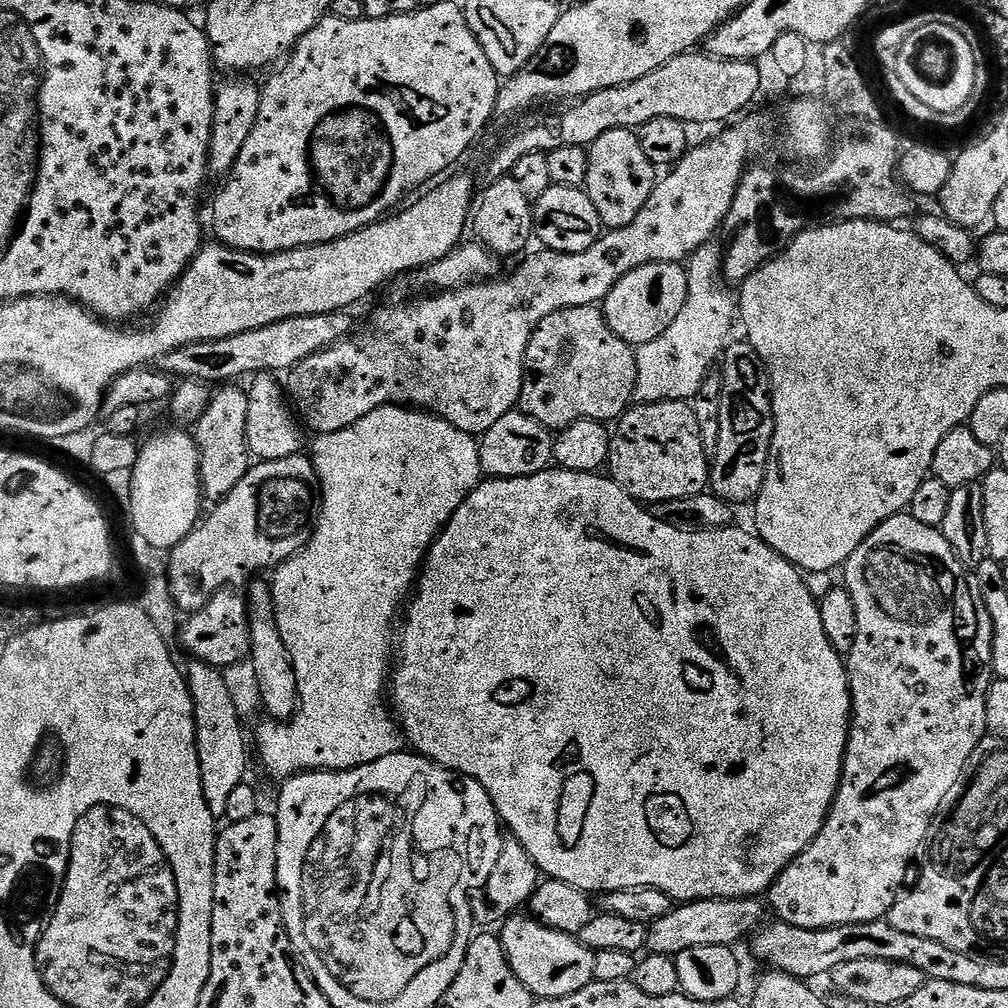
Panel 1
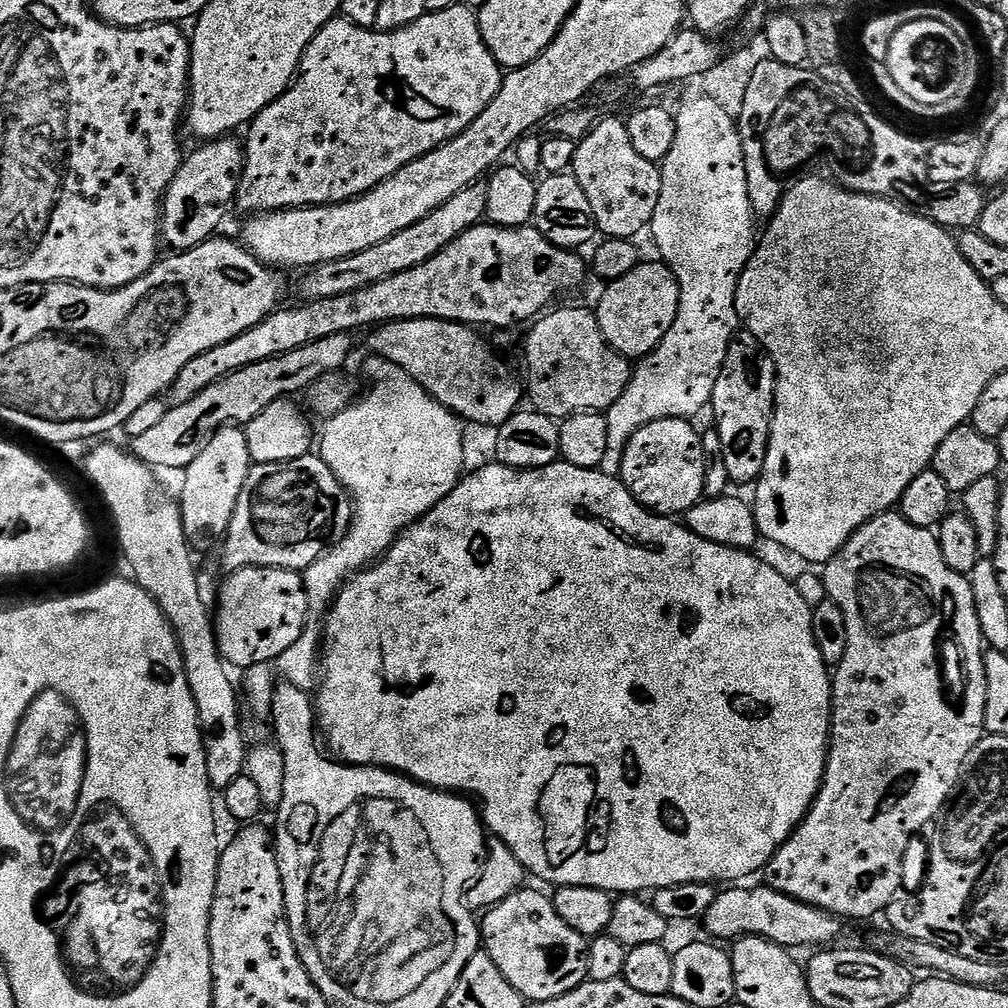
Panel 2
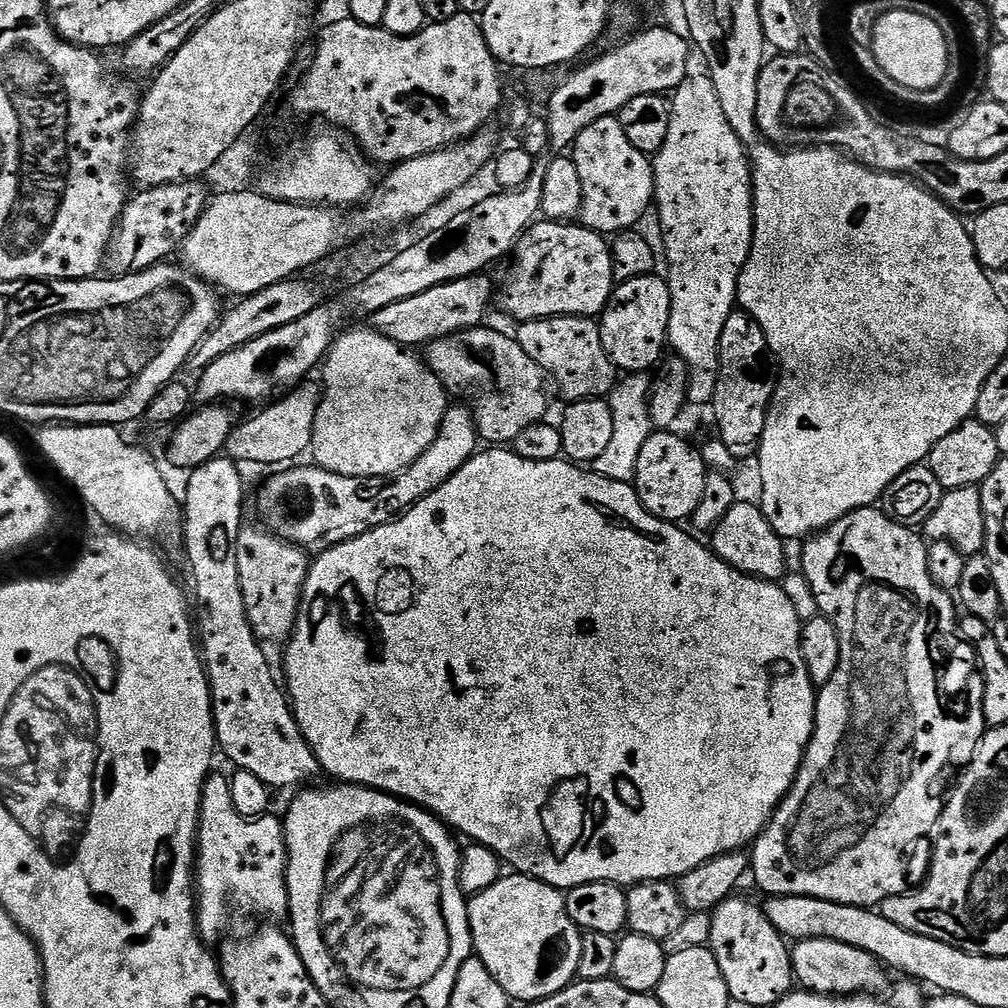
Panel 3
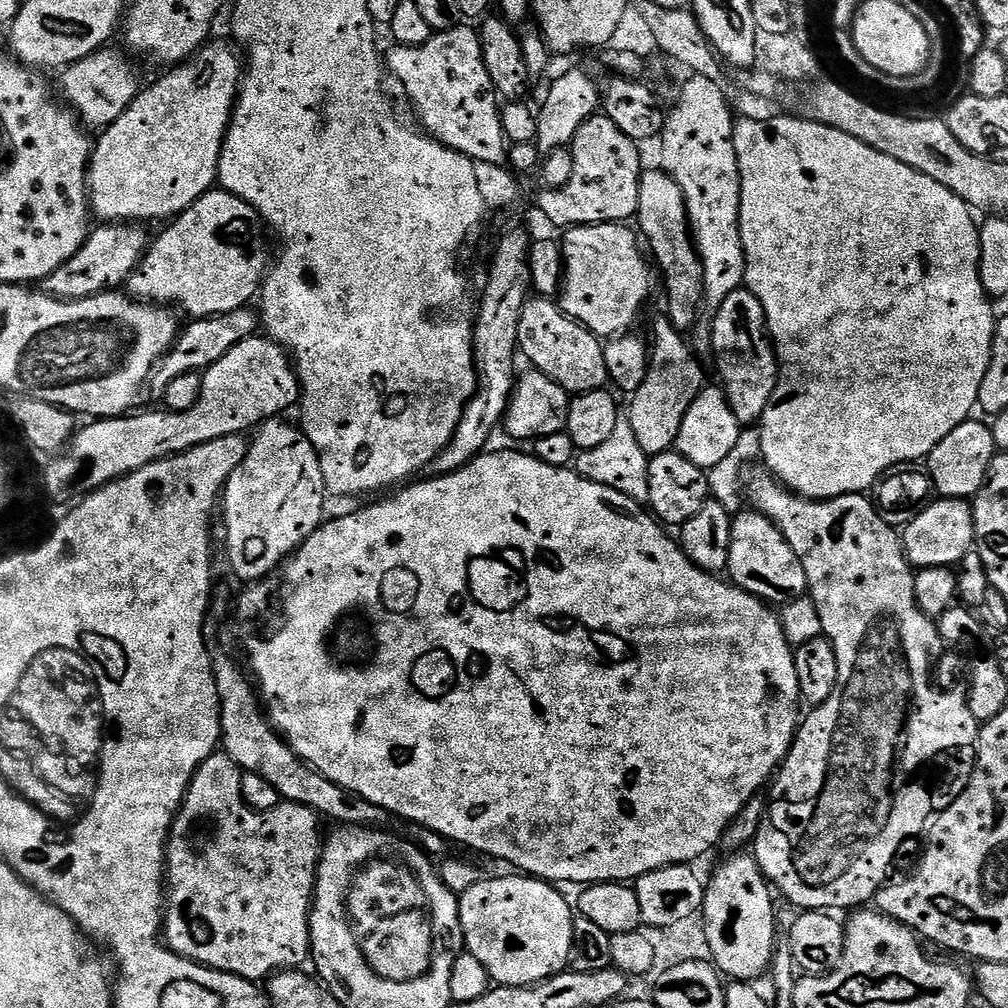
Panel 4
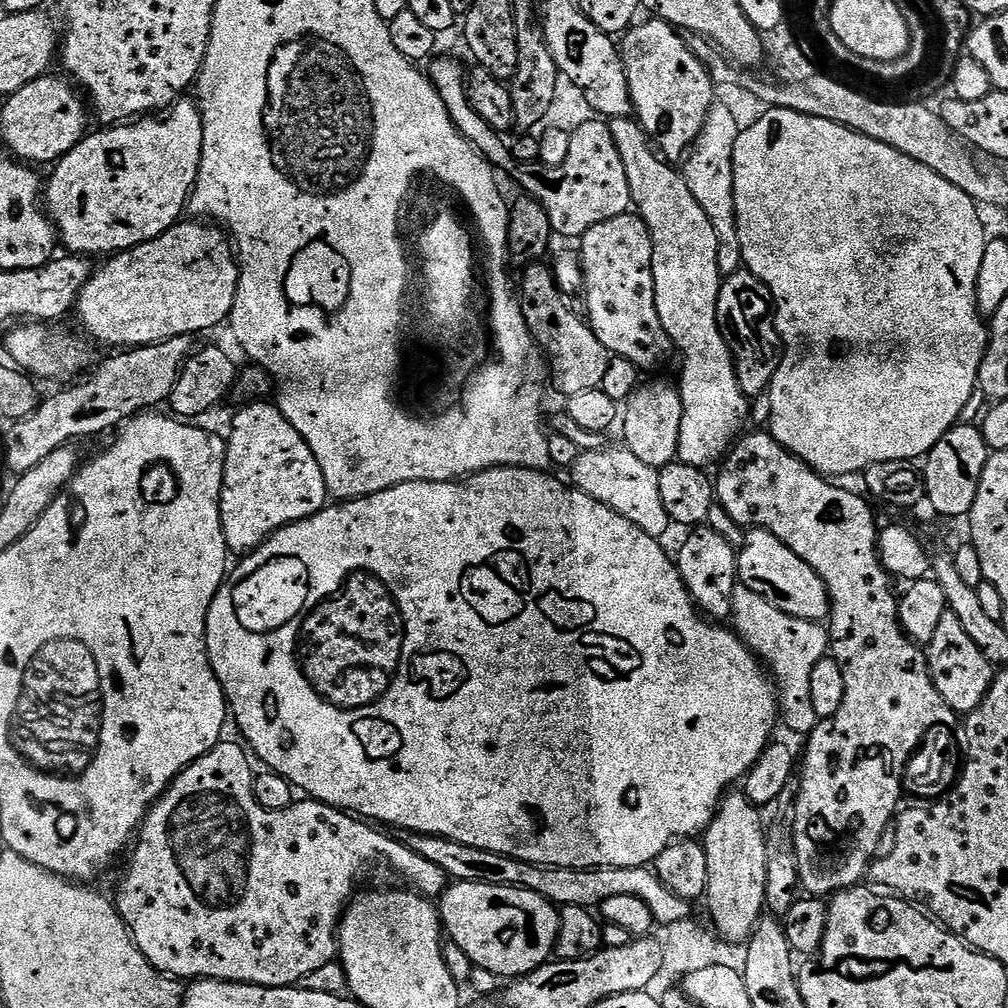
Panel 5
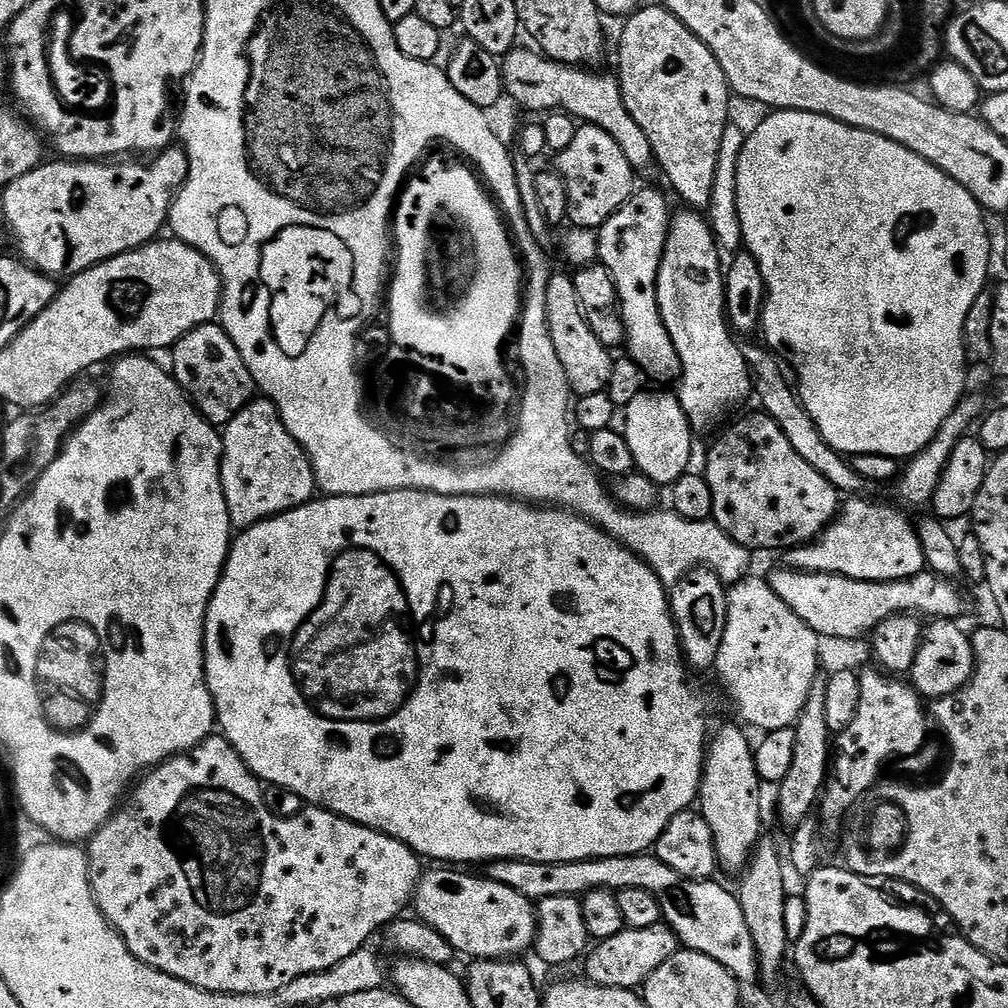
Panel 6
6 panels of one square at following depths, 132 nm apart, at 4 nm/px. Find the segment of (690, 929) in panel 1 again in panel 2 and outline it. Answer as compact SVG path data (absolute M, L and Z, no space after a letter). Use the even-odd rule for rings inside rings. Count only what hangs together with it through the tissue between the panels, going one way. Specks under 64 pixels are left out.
M728 886L725 892L717 891L714 904L706 910L702 921L702 927L712 935L709 937L720 942L735 942L741 936L761 936L789 950L808 948L811 944L828 946L836 942L831 940L839 938L841 921L831 912L798 902L767 886L744 887L748 886Z

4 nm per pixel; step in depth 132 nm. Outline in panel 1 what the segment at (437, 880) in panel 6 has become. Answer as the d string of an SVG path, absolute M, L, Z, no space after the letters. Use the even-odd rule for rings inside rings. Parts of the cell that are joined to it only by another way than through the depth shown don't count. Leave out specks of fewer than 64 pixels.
M517 914L505 920L502 925L504 953L522 986L526 986L533 997L553 1000L578 994L578 990L591 984L594 980L596 953L590 951L579 938L548 928L539 920L525 916Z

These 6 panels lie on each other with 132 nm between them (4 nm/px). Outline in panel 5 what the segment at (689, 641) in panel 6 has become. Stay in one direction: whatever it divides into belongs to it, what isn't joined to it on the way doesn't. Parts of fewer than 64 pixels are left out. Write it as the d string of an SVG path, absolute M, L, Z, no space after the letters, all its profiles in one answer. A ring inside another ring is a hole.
M696 526L680 544L680 553L675 553L676 568L682 574L682 582L692 596L692 602L709 621L724 622L732 615L732 599L738 586L736 575L737 549L722 538L713 528Z

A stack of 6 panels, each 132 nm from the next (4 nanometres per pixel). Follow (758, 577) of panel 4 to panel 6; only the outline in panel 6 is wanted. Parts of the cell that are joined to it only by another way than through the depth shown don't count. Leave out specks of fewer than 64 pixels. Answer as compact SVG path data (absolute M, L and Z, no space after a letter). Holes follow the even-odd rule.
M791 566L783 567L770 576L774 594L778 594L778 598L782 598L782 602L786 602L786 606L790 606L790 610L825 641L867 637L879 624L886 622L886 618L901 614L959 621L968 608L968 600L960 593L959 583L945 580L931 570L920 572L910 580L874 582L851 580L832 572L797 572Z

